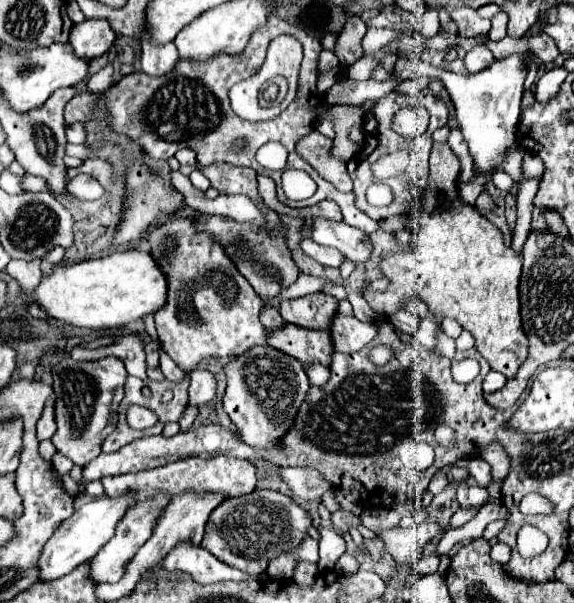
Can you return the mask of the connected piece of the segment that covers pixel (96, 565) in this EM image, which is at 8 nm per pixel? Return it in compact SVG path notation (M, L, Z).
M146 501L146 505L136 505L136 507L128 509L126 515L116 525L114 537L98 551L96 557L90 559L88 577L96 585L100 585L100 583L116 583L116 581L122 579L122 575L126 571L126 565L132 561L132 557L136 555L140 545L150 537L150 529L154 529L154 517L158 517L158 513L162 513L162 509L154 509L154 505L158 505L158 501Z

